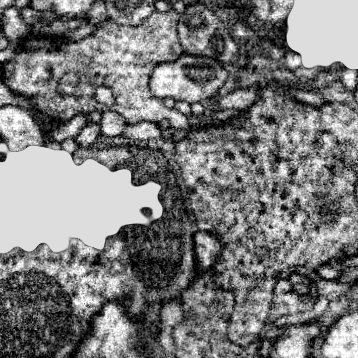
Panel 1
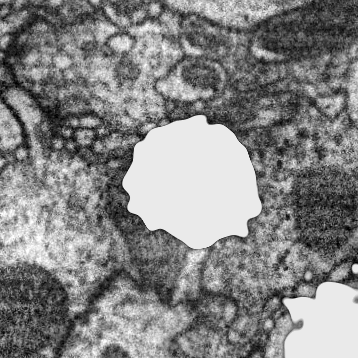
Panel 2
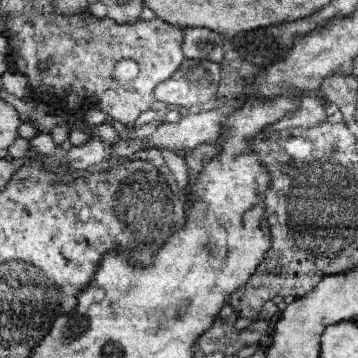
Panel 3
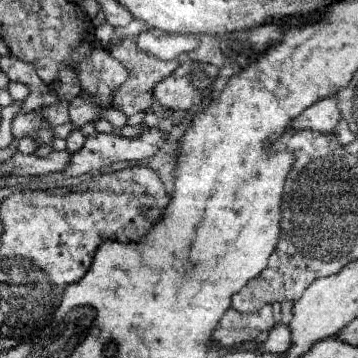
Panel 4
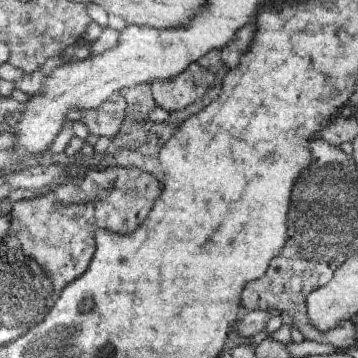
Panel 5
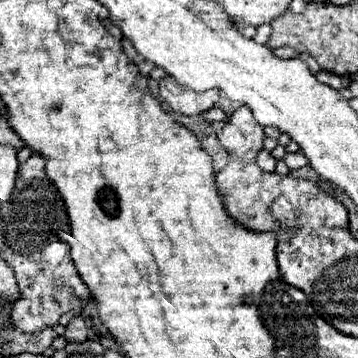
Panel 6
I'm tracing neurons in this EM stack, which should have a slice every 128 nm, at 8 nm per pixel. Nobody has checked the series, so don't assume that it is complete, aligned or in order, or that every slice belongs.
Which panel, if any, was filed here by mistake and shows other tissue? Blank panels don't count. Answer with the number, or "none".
none

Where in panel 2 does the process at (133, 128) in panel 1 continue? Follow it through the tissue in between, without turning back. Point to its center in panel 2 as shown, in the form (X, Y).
(113, 142)

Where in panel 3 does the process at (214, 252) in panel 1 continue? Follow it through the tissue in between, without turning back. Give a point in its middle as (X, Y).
(179, 169)

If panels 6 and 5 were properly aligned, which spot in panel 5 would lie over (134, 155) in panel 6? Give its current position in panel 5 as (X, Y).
(231, 150)

